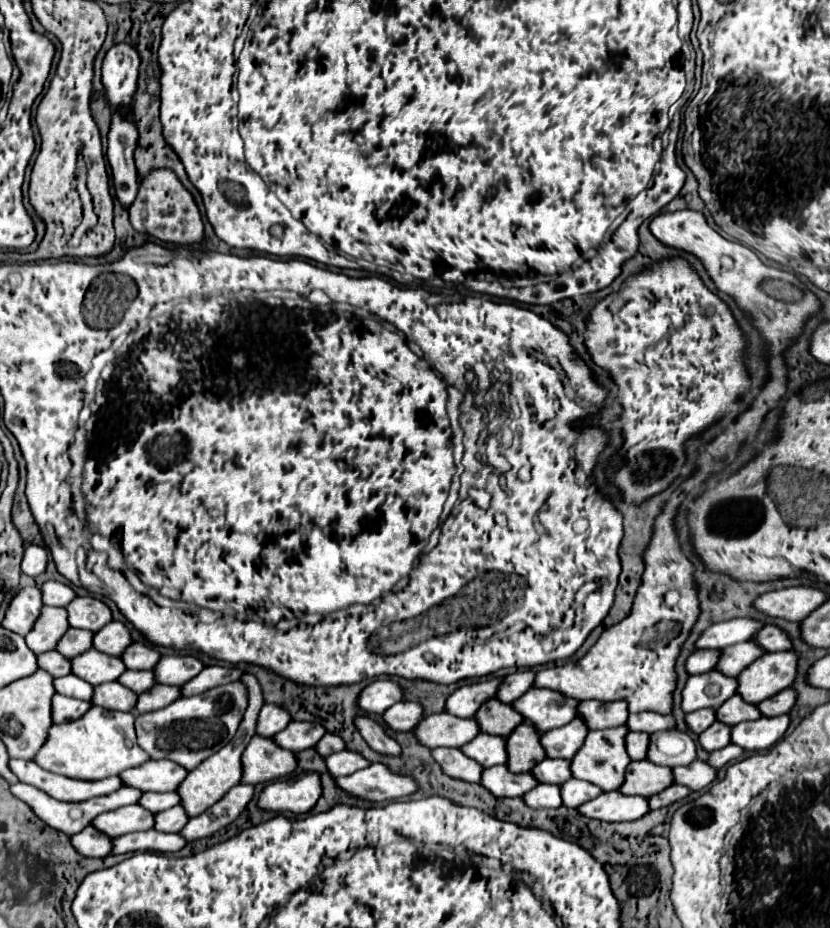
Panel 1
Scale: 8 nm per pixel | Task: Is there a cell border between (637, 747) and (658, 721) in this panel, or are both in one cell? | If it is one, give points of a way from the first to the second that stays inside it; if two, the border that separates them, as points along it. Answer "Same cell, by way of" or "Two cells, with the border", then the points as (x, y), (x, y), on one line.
Two cells, with the border (629, 731), (645, 732), (646, 734), (650, 735)

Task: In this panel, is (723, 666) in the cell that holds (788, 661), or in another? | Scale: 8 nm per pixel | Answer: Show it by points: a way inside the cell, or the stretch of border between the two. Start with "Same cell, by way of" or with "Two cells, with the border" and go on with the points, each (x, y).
Two cells, with the border (739, 677), (752, 662), (764, 656), (767, 652)

